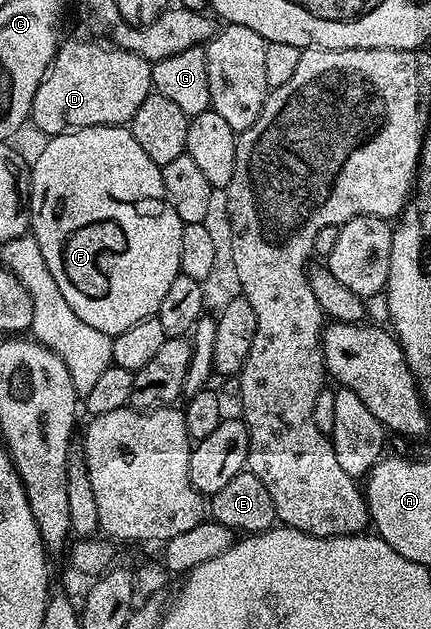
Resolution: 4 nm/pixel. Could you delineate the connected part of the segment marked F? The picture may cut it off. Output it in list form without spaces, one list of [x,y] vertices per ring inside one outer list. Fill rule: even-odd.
[[[97,125],[96,127],[84,127],[72,129],[64,133],[55,133],[50,141],[38,153],[34,166],[28,169],[28,204],[30,207],[29,232],[40,243],[40,251],[44,255],[44,263],[48,271],[52,271],[52,279],[56,279],[56,287],[60,287],[60,295],[68,302],[68,307],[88,323],[96,331],[104,331],[111,335],[120,331],[128,331],[132,323],[140,323],[145,317],[153,317],[158,312],[160,302],[168,291],[172,279],[176,279],[182,272],[180,267],[180,235],[182,234],[182,220],[180,215],[172,207],[172,203],[166,197],[164,191],[164,179],[162,178],[162,166],[157,165],[136,143],[136,139],[130,134],[129,128],[120,125]]]

